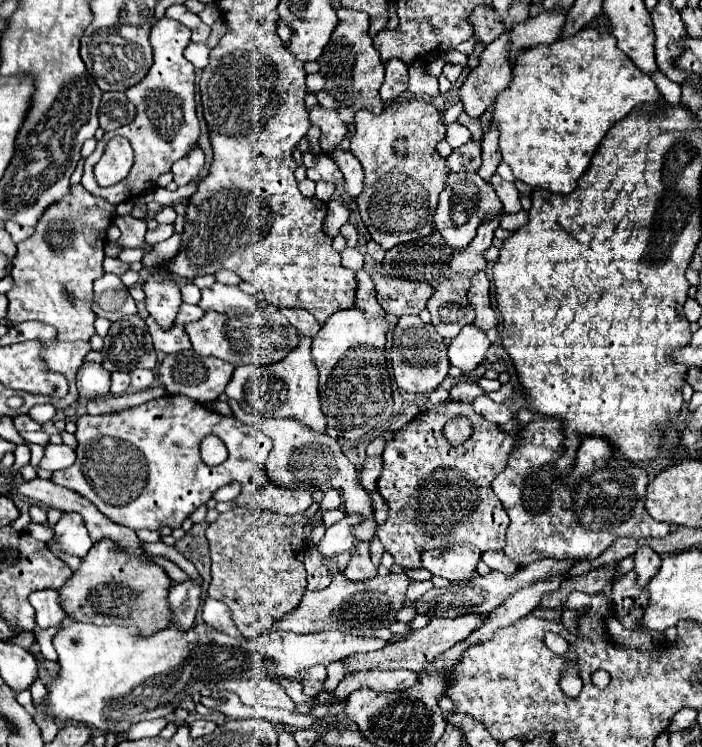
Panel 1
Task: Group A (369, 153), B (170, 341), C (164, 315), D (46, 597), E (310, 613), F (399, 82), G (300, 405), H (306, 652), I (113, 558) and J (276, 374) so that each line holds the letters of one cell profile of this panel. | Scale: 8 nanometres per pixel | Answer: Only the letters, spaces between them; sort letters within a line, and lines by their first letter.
A
B
C
D
E
F
G J
H
I

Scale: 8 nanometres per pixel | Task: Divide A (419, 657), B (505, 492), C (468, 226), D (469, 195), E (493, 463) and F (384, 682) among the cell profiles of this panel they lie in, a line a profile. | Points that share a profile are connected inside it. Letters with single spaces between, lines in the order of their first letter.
A
B
C D
E
F

